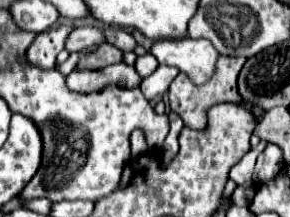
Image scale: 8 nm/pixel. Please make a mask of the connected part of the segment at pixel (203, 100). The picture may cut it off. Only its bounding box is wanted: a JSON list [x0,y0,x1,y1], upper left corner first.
[169,55,246,129]

